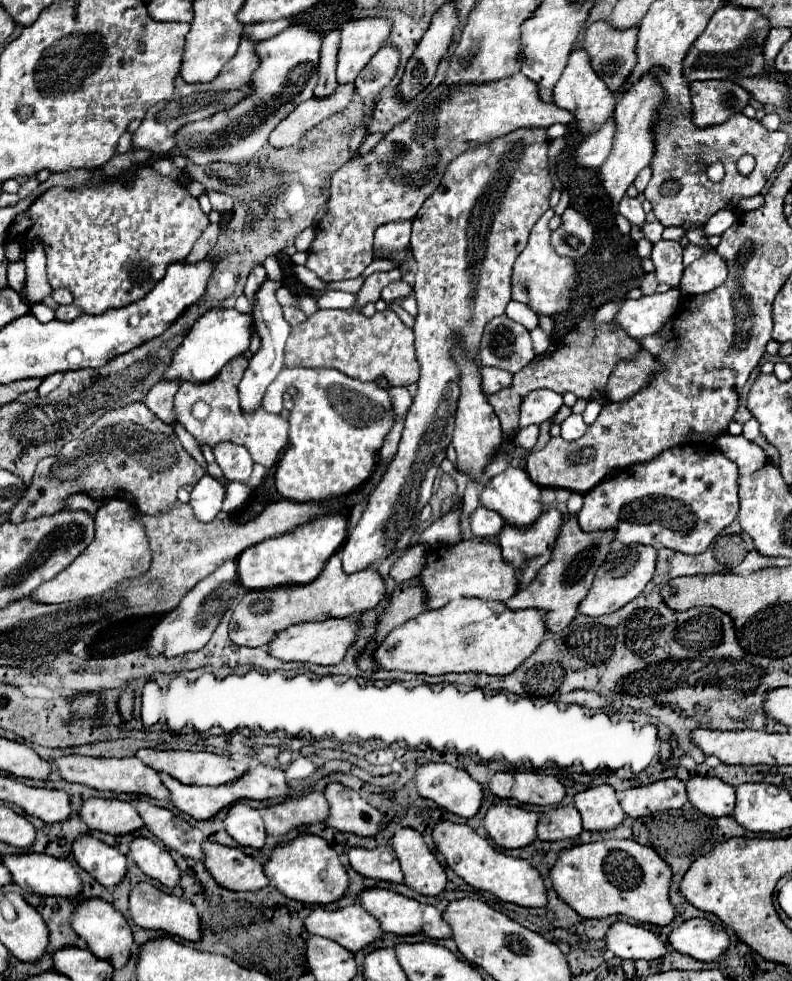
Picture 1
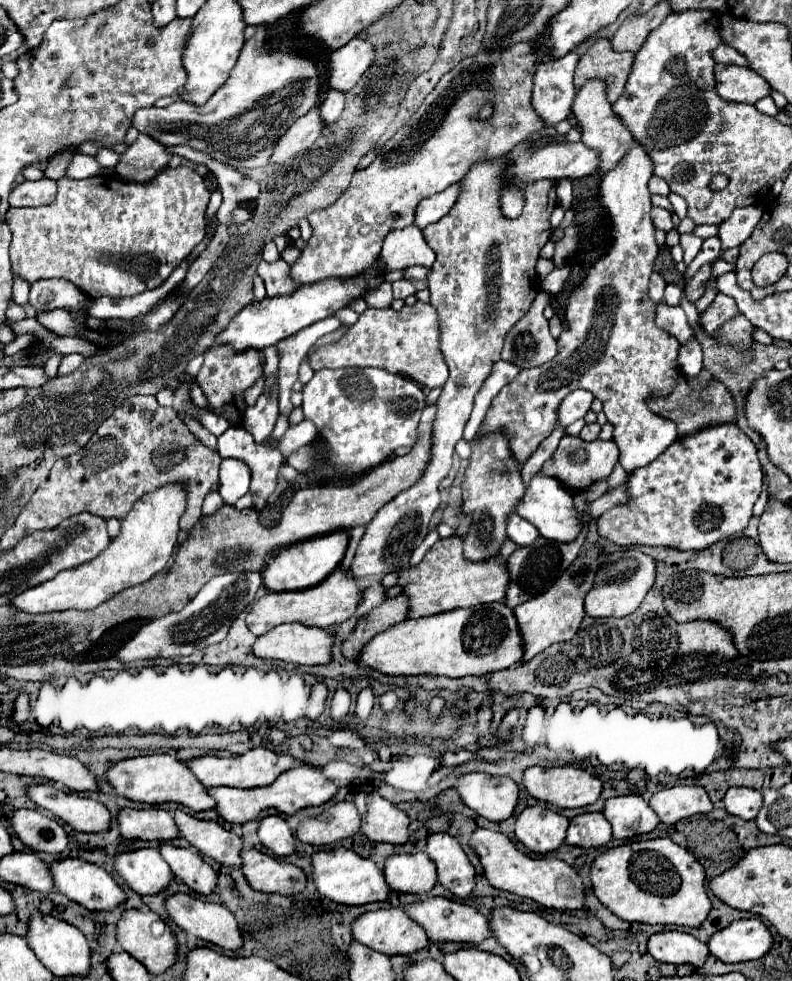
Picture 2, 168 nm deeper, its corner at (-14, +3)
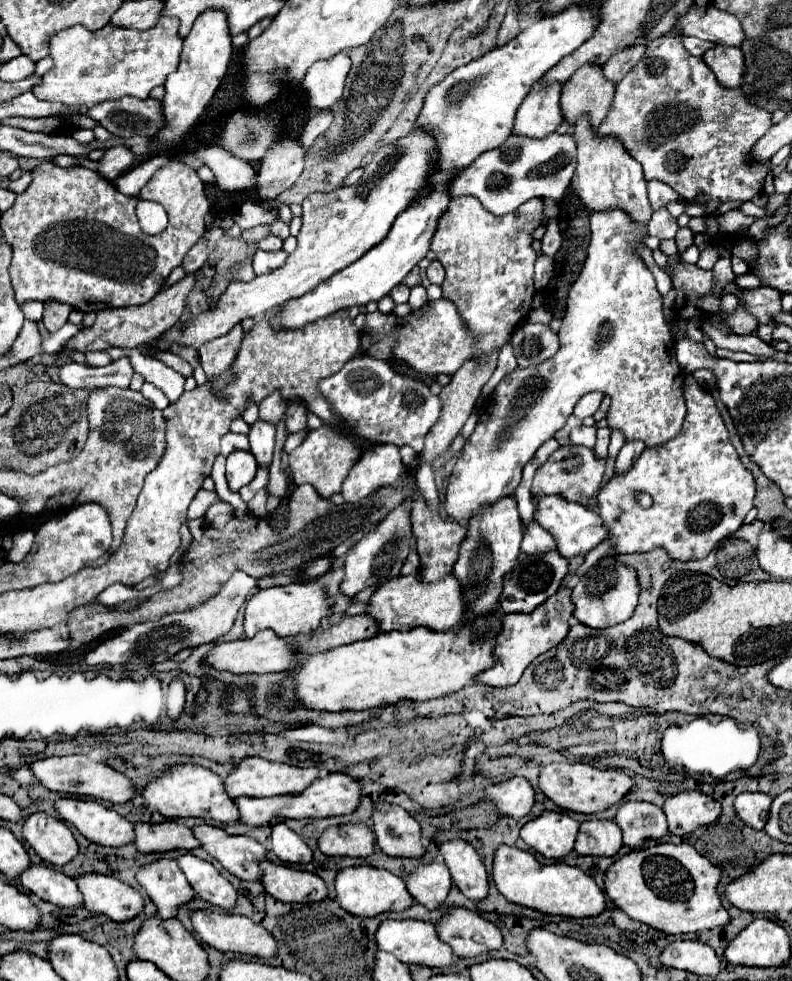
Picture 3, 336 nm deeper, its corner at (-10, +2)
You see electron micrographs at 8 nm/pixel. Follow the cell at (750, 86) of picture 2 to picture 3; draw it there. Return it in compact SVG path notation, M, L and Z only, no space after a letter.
M717 44L715 48L703 54L703 60L715 72L717 80L723 86L727 88L739 86L739 80L743 78L743 54L739 48Z

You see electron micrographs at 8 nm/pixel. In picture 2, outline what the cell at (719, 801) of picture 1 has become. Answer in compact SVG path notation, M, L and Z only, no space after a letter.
M729 787L723 797L723 807L741 819L755 819L761 803L761 793L749 787Z

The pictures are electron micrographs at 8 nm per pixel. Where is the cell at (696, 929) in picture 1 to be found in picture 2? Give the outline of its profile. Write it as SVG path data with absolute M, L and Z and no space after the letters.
M759 917L739 919L707 939L709 953L723 963L761 959L771 949L771 933Z

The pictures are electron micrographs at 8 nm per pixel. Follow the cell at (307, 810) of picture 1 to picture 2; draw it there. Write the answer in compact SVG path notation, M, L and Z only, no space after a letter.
M339 801L317 817L307 817L297 827L297 839L311 845L335 843L359 831L359 813L351 801Z

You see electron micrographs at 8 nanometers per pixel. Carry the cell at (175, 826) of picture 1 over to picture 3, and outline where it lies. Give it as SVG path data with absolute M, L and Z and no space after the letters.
M215 826L193 828L195 838L201 846L221 862L221 866L241 880L261 880L263 870L259 862L269 858L269 850L249 836L229 836L225 830Z

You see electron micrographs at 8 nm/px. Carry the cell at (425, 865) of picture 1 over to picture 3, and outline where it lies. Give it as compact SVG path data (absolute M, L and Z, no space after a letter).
M465 840L445 842L439 850L453 876L453 884L457 884L467 898L485 900L491 882L477 850Z

